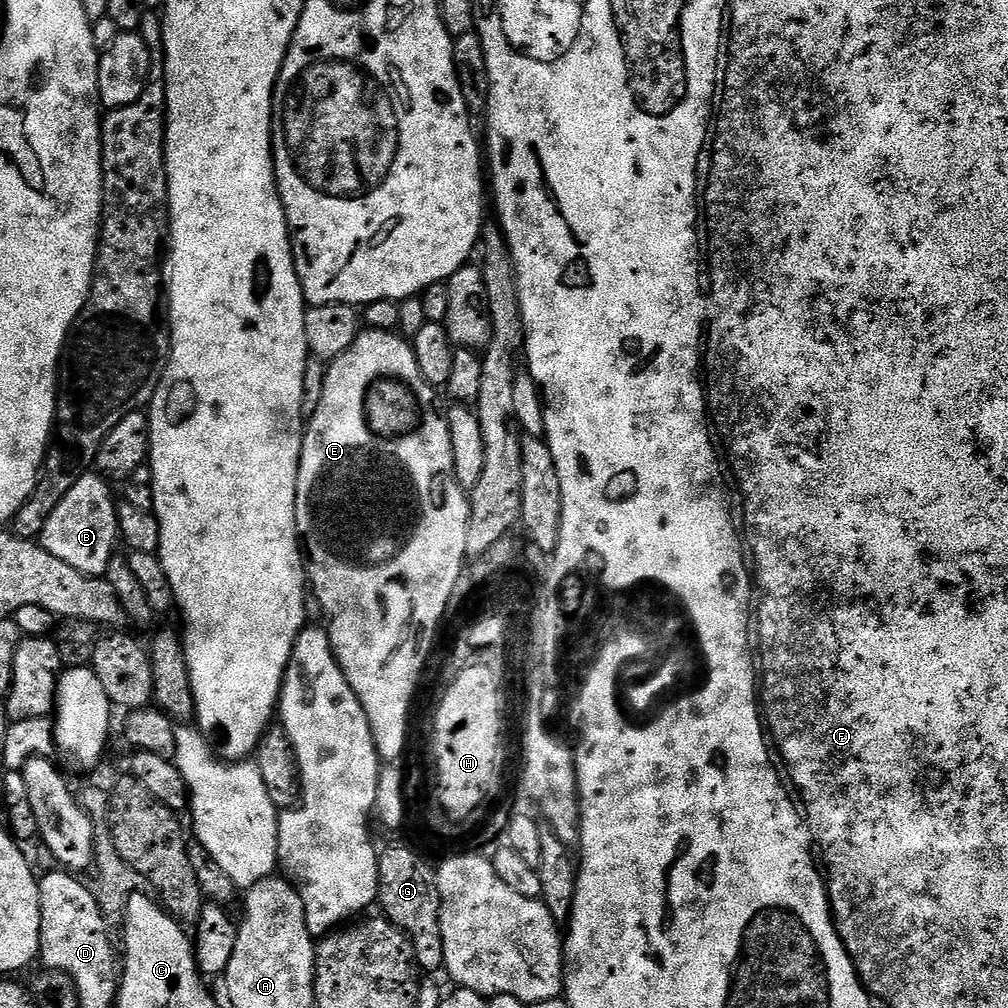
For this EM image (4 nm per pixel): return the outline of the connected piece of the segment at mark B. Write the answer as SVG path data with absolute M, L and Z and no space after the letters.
M85 471L80 475L62 502L54 506L54 514L46 518L38 543L54 554L54 558L66 562L66 566L74 566L74 570L87 576L104 578L108 575L113 556L118 552L116 540L118 544L120 519L116 516L117 501L112 501L113 485L103 475L92 472Z

